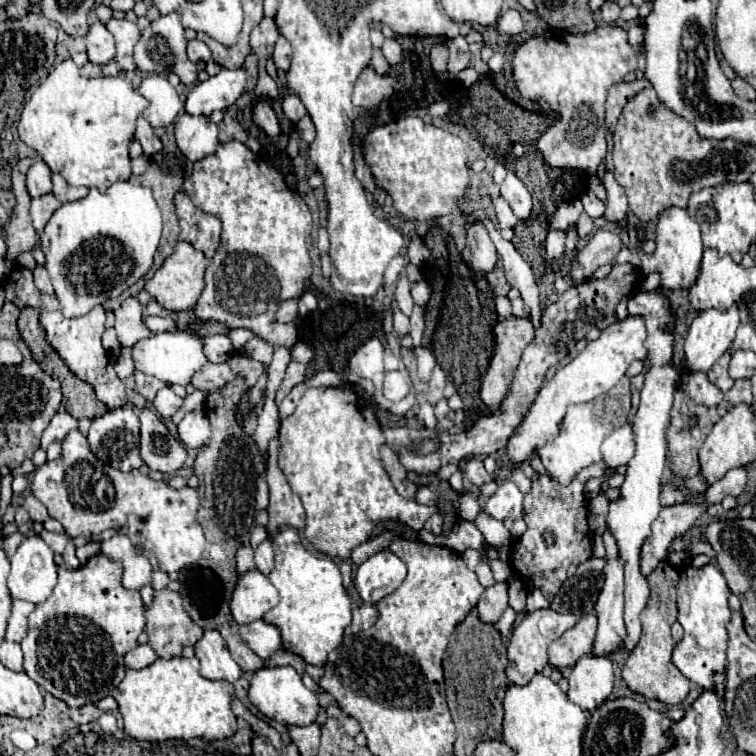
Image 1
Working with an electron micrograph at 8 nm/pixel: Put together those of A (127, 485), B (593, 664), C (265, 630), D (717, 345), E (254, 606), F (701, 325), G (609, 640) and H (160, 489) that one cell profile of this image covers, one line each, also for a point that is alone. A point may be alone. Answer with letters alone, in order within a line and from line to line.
A H
B
C
D F
E
G

